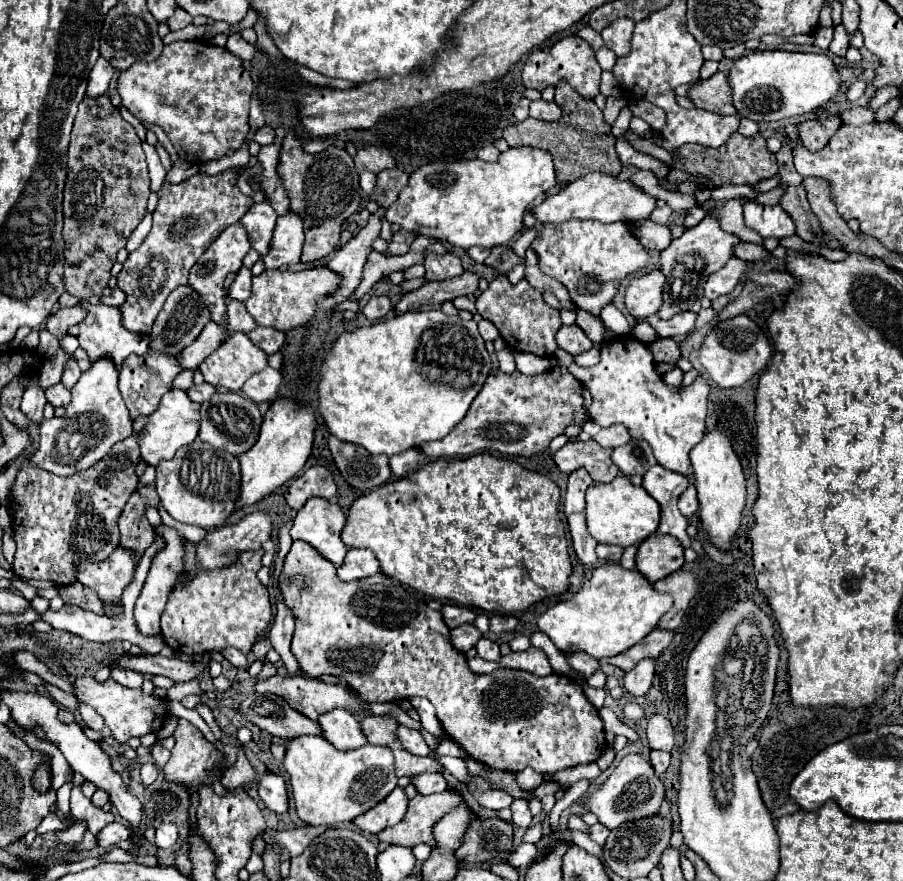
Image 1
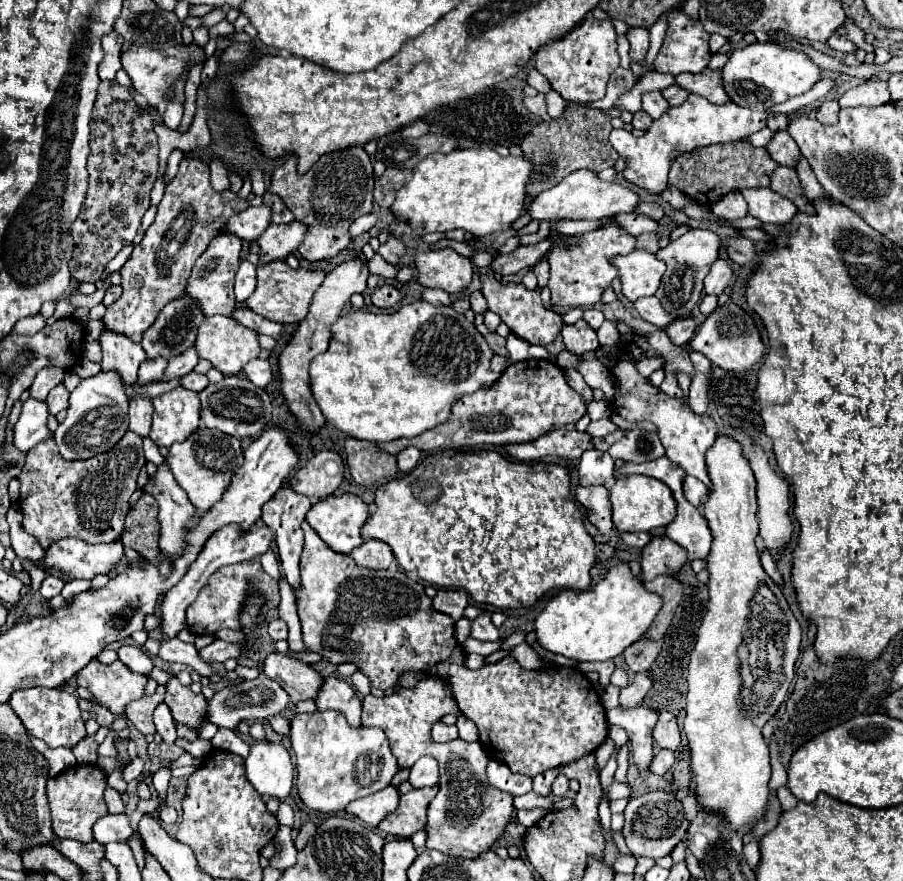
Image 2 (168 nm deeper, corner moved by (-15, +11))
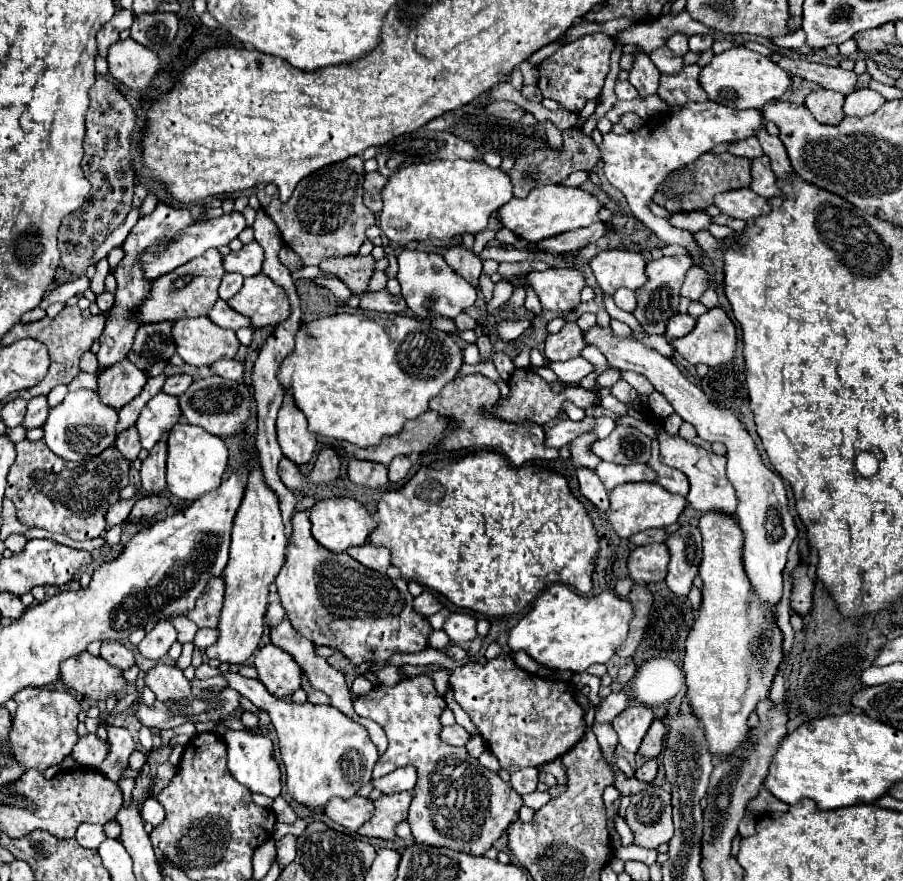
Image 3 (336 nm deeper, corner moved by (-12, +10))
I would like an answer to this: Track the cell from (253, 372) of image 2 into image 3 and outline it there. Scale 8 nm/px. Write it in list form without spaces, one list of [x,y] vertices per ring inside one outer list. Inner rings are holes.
[[[222,360],[222,362],[214,362],[212,370],[218,376],[224,376],[228,380],[236,380],[236,382],[244,382],[244,364],[238,360]]]

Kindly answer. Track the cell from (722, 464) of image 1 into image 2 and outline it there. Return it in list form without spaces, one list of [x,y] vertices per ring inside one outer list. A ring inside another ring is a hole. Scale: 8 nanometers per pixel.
[[[719,435],[711,449],[707,451],[707,471],[713,481],[713,491],[705,501],[705,519],[709,523],[713,541],[707,557],[709,571],[709,601],[703,615],[697,641],[687,667],[687,715],[685,733],[691,749],[693,763],[693,783],[695,795],[703,809],[723,813],[731,821],[731,829],[753,821],[761,821],[769,799],[769,747],[761,735],[761,727],[777,713],[781,701],[785,699],[791,679],[795,675],[793,667],[799,657],[801,627],[793,617],[781,589],[763,571],[759,551],[755,547],[757,527],[757,497],[755,497],[755,477],[741,455],[741,447],[725,435]]]

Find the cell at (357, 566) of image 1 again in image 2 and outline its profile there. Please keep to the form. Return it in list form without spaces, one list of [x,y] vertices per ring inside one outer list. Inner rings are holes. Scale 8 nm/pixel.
[[[369,539],[363,545],[355,547],[349,555],[353,557],[355,563],[359,563],[361,567],[367,567],[367,569],[387,569],[391,565],[391,561],[395,559],[391,547],[383,541],[375,541],[375,539]]]

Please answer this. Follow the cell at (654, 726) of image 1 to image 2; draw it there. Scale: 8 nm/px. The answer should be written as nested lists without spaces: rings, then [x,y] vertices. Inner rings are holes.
[[[661,711],[659,713],[659,721],[653,729],[653,739],[655,743],[661,747],[661,749],[671,749],[675,751],[681,743],[681,737],[679,737],[679,727],[677,727],[677,719],[673,713],[669,711]]]

